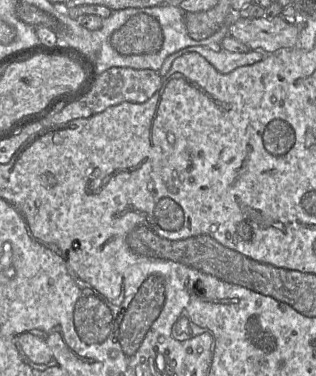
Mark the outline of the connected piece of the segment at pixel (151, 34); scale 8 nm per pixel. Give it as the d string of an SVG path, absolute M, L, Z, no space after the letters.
M152 9L152 10L133 11L133 13L129 15L129 19L127 19L126 22L116 31L114 31L110 36L111 46L116 51L118 51L123 55L150 55L158 51L163 44L163 29L158 20L159 18L158 13L163 13L163 11L171 11L171 10Z

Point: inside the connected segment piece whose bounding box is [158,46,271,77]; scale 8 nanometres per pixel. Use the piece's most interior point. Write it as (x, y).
(224, 61)

